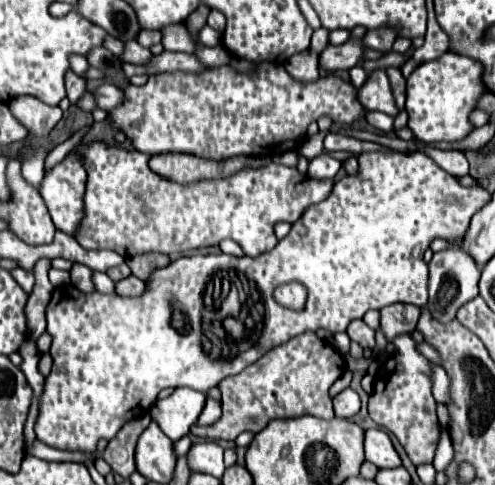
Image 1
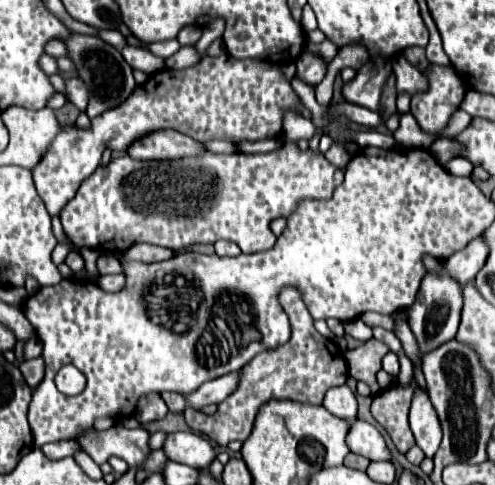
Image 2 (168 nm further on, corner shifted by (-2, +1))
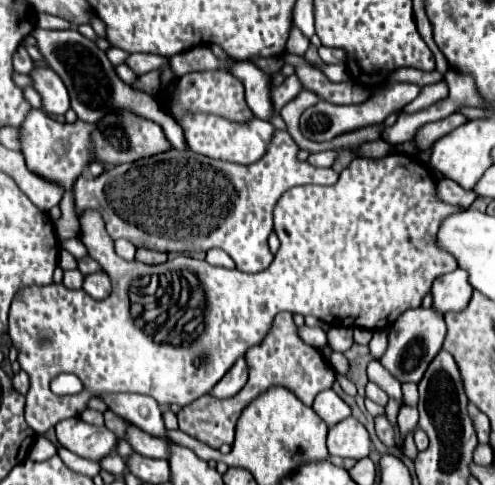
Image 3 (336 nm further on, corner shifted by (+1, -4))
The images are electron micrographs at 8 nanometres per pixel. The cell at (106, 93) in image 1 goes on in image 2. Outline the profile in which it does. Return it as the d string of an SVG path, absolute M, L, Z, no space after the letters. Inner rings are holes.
M76 76L68 78L64 84L66 84L66 100L84 112L88 104L88 88L84 88L84 84L80 84Z

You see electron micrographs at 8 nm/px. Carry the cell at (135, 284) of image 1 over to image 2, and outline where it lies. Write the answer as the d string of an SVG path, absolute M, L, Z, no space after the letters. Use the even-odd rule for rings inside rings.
M110 274L110 276L100 276L96 280L96 286L100 286L104 292L118 292L124 288L124 276L122 274Z

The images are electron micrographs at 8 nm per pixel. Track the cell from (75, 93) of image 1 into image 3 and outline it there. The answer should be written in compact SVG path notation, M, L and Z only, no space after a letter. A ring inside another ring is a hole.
M19 47L19 49L17 49L17 53L15 53L15 57L13 57L13 67L15 67L17 73L25 73L25 75L29 75L29 73L35 69L35 63L33 63L33 59L29 57L29 53L27 53L25 47Z

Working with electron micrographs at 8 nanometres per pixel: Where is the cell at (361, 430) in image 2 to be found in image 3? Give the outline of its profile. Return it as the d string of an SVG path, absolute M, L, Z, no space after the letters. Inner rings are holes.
M347 417L345 421L329 429L327 449L331 455L337 455L337 457L363 459L363 457L369 457L369 453L373 451L373 443L367 429L357 419Z

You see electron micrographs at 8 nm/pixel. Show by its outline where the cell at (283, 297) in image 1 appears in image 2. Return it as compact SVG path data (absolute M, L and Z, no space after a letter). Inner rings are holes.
M284 288L284 292L280 292L280 304L290 318L290 328L292 328L290 340L276 350L256 354L242 368L240 386L236 388L236 392L232 396L228 396L228 400L220 402L218 410L212 416L204 416L202 412L192 410L192 408L184 410L186 424L194 432L200 432L200 434L208 436L210 440L214 440L218 446L226 446L232 440L244 442L248 438L248 434L252 432L252 424L258 414L258 408L262 404L266 404L268 400L288 398L288 400L318 406L318 404L322 404L324 392L328 388L342 386L348 378L348 366L346 366L346 360L344 360L340 348L334 344L334 356L332 356L330 340L324 338L322 334L318 334L316 328L312 326L312 316L304 308L300 294L294 288Z

